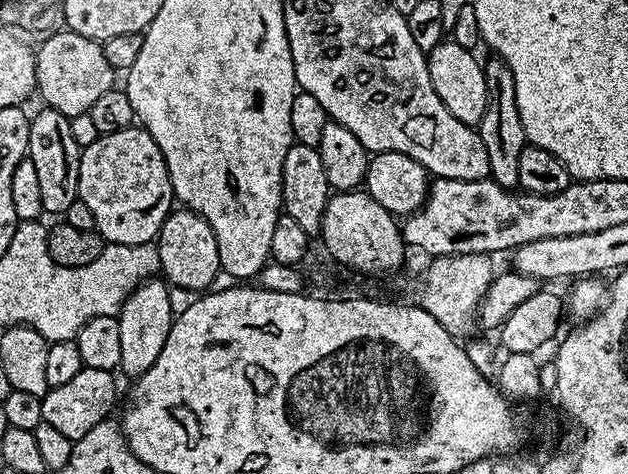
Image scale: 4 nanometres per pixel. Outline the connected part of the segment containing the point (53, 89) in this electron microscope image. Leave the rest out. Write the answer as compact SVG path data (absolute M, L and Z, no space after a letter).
M63 29L41 40L42 48L37 48L35 61L37 94L47 108L67 117L85 116L96 100L104 93L115 90L116 72L104 57L102 43L97 39L80 37L80 33Z

